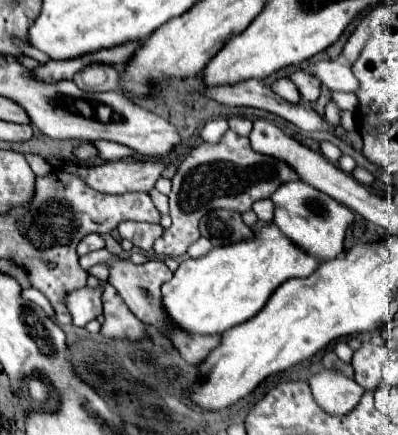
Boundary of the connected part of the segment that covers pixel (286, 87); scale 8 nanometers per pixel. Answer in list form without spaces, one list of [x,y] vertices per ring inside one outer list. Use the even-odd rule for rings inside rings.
[[[278,79],[272,87],[270,87],[278,97],[282,97],[282,99],[286,99],[286,101],[290,101],[290,103],[298,103],[300,101],[300,93],[298,93],[298,89],[296,89],[296,85],[290,81],[290,79]]]

